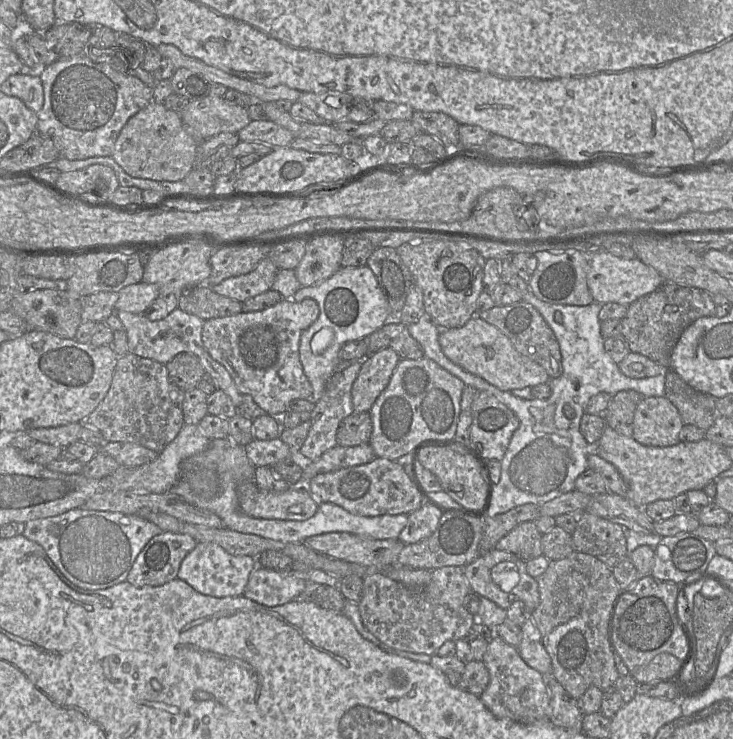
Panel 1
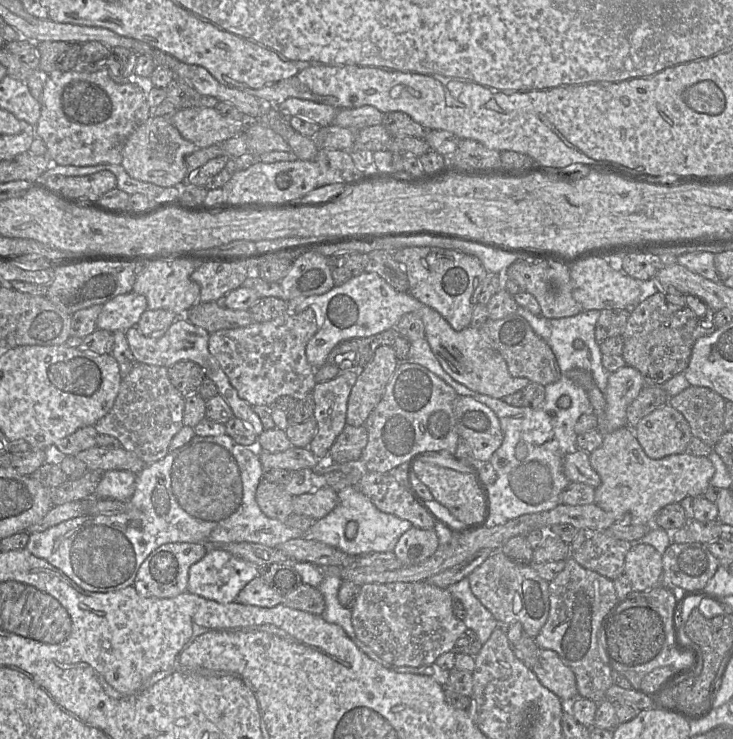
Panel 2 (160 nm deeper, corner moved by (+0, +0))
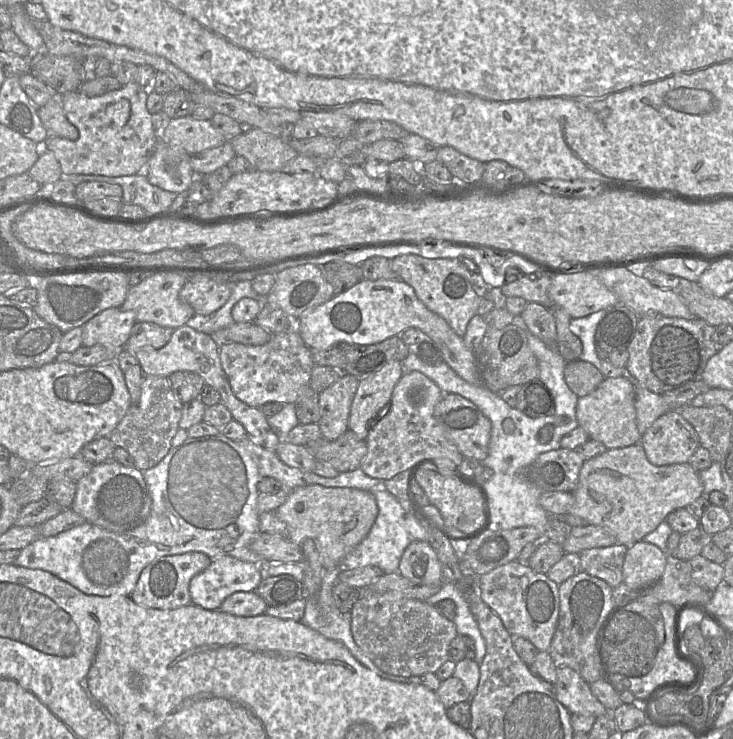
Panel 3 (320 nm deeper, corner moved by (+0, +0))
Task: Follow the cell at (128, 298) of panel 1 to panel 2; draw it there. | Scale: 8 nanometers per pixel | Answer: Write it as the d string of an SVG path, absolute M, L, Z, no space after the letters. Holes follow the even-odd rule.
M134 291L121 294L107 301L97 320L97 328L126 332L138 324L141 315L147 310L147 299Z

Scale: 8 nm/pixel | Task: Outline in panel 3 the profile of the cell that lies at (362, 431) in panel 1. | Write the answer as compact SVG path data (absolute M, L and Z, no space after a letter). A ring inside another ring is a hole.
M349 429L335 440L327 440L323 437L319 437L308 442L305 447L317 461L325 462L331 465L338 472L347 472L357 469L361 465L367 453L366 440L360 439Z

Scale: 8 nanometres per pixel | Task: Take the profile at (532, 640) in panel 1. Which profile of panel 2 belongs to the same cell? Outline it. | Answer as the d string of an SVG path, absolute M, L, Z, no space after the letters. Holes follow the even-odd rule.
M540 648L532 671L540 683L564 703L568 704L580 697L574 672L562 662L555 651Z

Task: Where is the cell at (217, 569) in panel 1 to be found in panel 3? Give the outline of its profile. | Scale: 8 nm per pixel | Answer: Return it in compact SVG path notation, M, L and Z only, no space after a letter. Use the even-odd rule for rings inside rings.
M232 556L213 559L207 569L195 575L190 581L191 604L206 610L218 610L230 595L239 591L256 591L264 574L267 575L267 567L260 567L256 563L242 561Z

